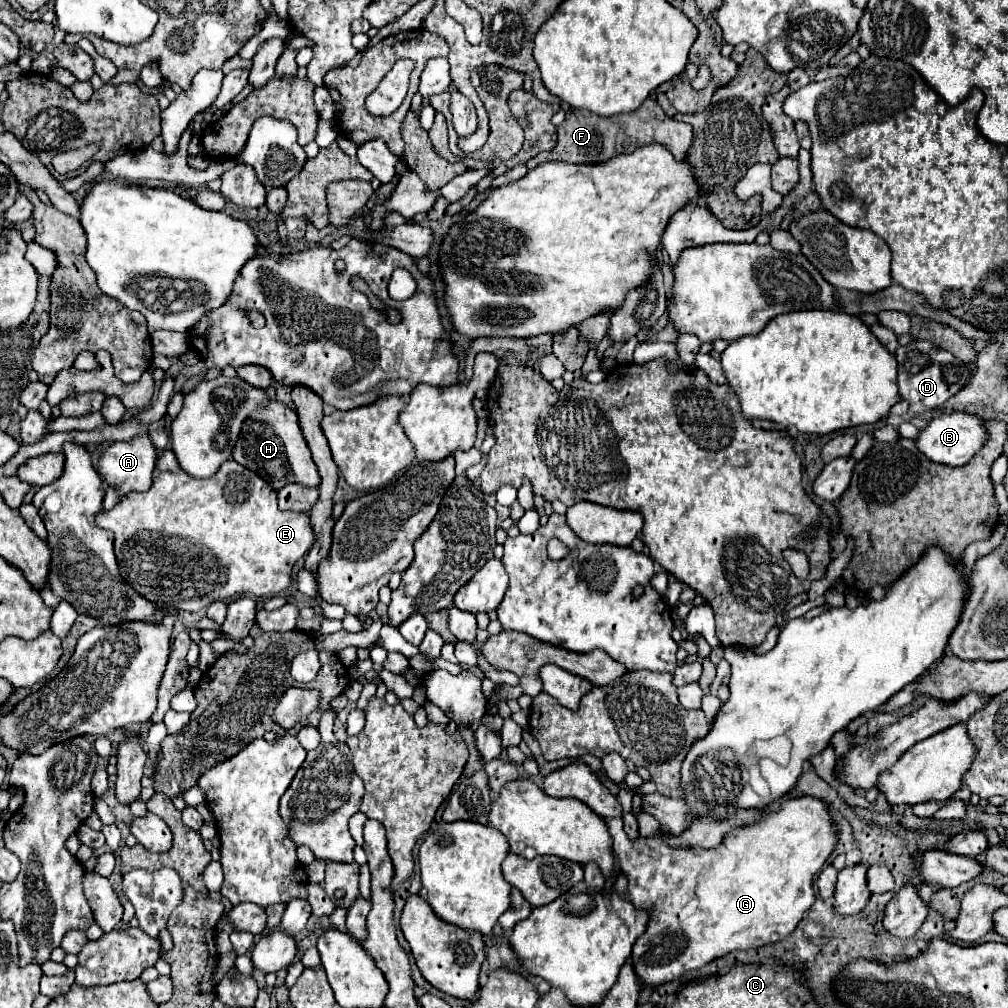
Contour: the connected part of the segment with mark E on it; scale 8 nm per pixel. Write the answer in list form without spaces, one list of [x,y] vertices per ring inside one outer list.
[[[172,449],[160,453],[150,491],[128,493],[114,509],[102,509],[96,515],[96,525],[114,533],[114,553],[122,579],[144,599],[168,611],[200,611],[212,601],[248,593],[260,599],[270,597],[270,593],[276,595],[290,587],[294,563],[314,541],[310,517],[306,513],[280,511],[276,491],[250,469],[228,459],[214,477],[192,479],[176,463]]]

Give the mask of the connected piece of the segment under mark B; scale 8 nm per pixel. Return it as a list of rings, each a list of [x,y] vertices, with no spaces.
[[[954,411],[954,413],[942,413],[936,415],[926,429],[922,429],[922,433],[916,439],[918,449],[928,455],[932,461],[936,463],[944,463],[944,465],[966,465],[988,441],[988,431],[984,427],[984,419],[980,419],[978,415],[972,413],[964,413],[964,411]]]

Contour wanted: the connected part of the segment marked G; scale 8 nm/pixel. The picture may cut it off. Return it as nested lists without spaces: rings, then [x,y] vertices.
[[[798,797],[798,799],[788,799],[782,803],[782,809],[778,813],[768,813],[764,819],[760,819],[758,823],[750,825],[750,827],[740,827],[740,829],[734,829],[730,831],[726,837],[724,837],[724,843],[716,849],[702,849],[702,847],[686,847],[686,849],[678,849],[678,847],[670,847],[664,843],[664,837],[640,837],[638,841],[630,841],[628,835],[624,833],[622,829],[622,819],[620,817],[614,817],[612,821],[606,819],[606,825],[608,825],[608,831],[612,835],[612,841],[614,841],[614,851],[616,851],[616,857],[618,857],[618,863],[620,863],[620,871],[628,877],[628,895],[630,895],[630,901],[636,909],[640,911],[646,911],[650,915],[648,919],[648,927],[646,931],[636,939],[634,947],[632,947],[632,967],[634,967],[634,973],[638,977],[638,983],[640,987],[660,987],[664,983],[670,983],[670,981],[676,981],[680,979],[680,975],[684,975],[686,971],[692,971],[692,969],[698,969],[730,951],[736,951],[736,949],[752,949],[752,947],[760,947],[760,945],[768,945],[768,943],[776,943],[780,939],[784,939],[788,933],[792,933],[792,929],[798,925],[798,921],[802,919],[802,915],[812,907],[814,903],[814,889],[812,889],[812,883],[814,883],[814,875],[822,869],[824,861],[828,859],[828,855],[832,853],[834,845],[836,845],[836,831],[832,827],[832,821],[830,821],[830,813],[828,813],[828,807],[824,801],[820,801],[818,797]]]

